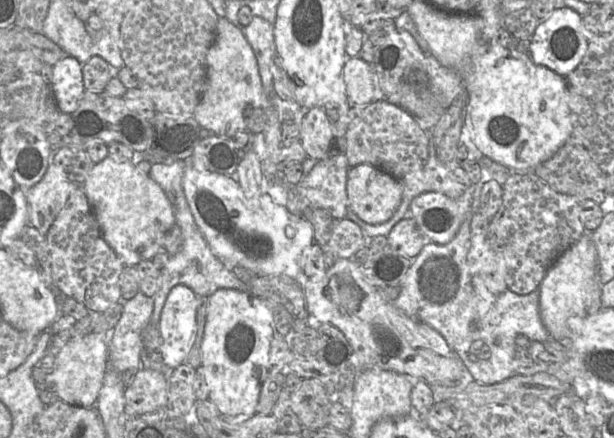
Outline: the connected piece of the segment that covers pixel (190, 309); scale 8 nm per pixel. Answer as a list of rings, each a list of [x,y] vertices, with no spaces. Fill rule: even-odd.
[[[175,285],[169,292],[158,323],[163,364],[174,369],[184,363],[195,336],[198,296],[187,286]]]

